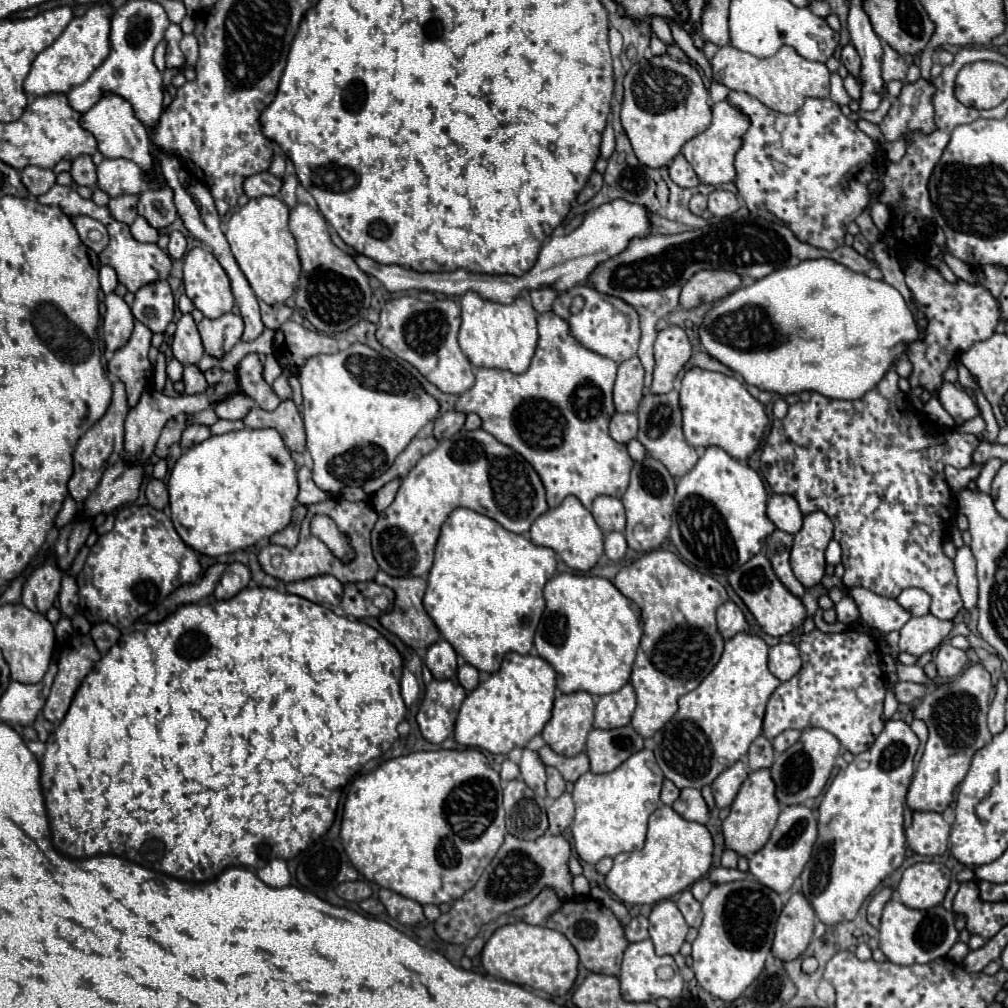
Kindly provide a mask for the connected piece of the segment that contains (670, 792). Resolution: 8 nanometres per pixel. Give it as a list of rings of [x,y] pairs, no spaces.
[[[663,781],[663,789],[661,789],[661,803],[663,805],[673,805],[673,801],[679,797],[679,789],[671,783],[671,781]]]

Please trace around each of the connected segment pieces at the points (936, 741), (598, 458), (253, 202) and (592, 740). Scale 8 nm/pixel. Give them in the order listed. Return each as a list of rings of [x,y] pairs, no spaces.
[[[975,663],[967,667],[959,677],[931,687],[927,695],[913,707],[913,717],[921,719],[929,729],[929,739],[925,743],[923,757],[915,769],[907,793],[907,805],[913,811],[943,813],[951,805],[953,791],[965,779],[971,765],[971,757],[993,737],[987,729],[989,693],[991,675],[981,663]]]
[[[547,311],[539,315],[537,323],[539,343],[529,369],[521,375],[503,369],[477,369],[475,385],[457,399],[455,409],[461,413],[477,413],[483,419],[483,429],[487,433],[531,463],[545,485],[549,507],[559,505],[567,495],[575,495],[587,509],[591,509],[593,499],[599,495],[621,497],[629,485],[629,471],[633,467],[627,447],[619,445],[609,435],[609,419],[615,413],[611,391],[617,363],[581,347],[571,337],[567,321],[555,313]]]
[[[263,195],[259,199],[249,199],[245,207],[239,207],[231,219],[227,221],[225,237],[231,245],[233,257],[245,273],[253,293],[265,301],[267,305],[285,303],[297,287],[301,261],[297,255],[295,237],[289,231],[289,207],[271,195]]]
[[[625,725],[613,731],[593,729],[587,737],[585,751],[591,759],[593,773],[609,773],[643,747],[643,737],[631,725]]]

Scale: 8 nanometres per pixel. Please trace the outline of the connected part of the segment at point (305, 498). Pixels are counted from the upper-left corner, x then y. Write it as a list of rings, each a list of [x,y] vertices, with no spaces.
[[[301,467],[297,473],[297,481],[299,481],[299,495],[297,495],[297,503],[299,505],[313,505],[319,501],[329,499],[329,493],[325,493],[323,489],[319,489],[313,479],[311,479],[311,471],[307,467]]]

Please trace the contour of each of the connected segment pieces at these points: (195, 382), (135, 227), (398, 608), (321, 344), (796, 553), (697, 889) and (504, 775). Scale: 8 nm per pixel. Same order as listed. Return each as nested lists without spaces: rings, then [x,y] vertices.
[[[185,365],[185,373],[183,373],[183,385],[185,385],[185,393],[195,395],[195,393],[203,393],[209,385],[201,373],[201,369],[197,365]]]
[[[141,215],[133,221],[131,233],[133,233],[133,237],[135,237],[137,241],[145,241],[145,243],[157,243],[157,239],[159,239],[159,231],[157,231],[155,227],[151,227],[151,225],[147,223],[147,219],[141,217]]]
[[[383,571],[377,573],[375,581],[377,581],[379,585],[385,585],[385,587],[389,587],[389,589],[395,591],[395,603],[393,603],[391,611],[381,613],[381,617],[379,617],[381,625],[383,625],[387,631],[395,633],[403,643],[407,643],[407,645],[413,647],[413,649],[433,645],[433,643],[439,639],[439,631],[437,631],[435,623],[431,621],[431,617],[427,615],[427,611],[423,609],[423,603],[421,603],[423,595],[425,595],[425,589],[427,589],[427,581],[425,581],[423,577],[389,577],[389,575],[383,573]]]
[[[295,321],[283,323],[275,333],[275,355],[281,365],[291,365],[293,373],[297,373],[309,357],[335,351],[337,343],[333,337],[309,331]]]
[[[823,511],[805,515],[803,527],[795,533],[791,549],[791,569],[795,577],[809,589],[825,575],[825,547],[833,537],[833,523]]]
[[[703,877],[703,879],[699,879],[697,883],[693,883],[691,893],[693,893],[693,897],[695,897],[697,901],[703,901],[703,899],[707,897],[707,893],[711,891],[711,887],[713,887],[713,883],[711,883],[707,877]]]
[[[505,759],[503,765],[501,765],[501,779],[503,779],[503,783],[513,781],[513,779],[517,779],[517,777],[519,777],[519,767],[517,767],[513,761]]]

